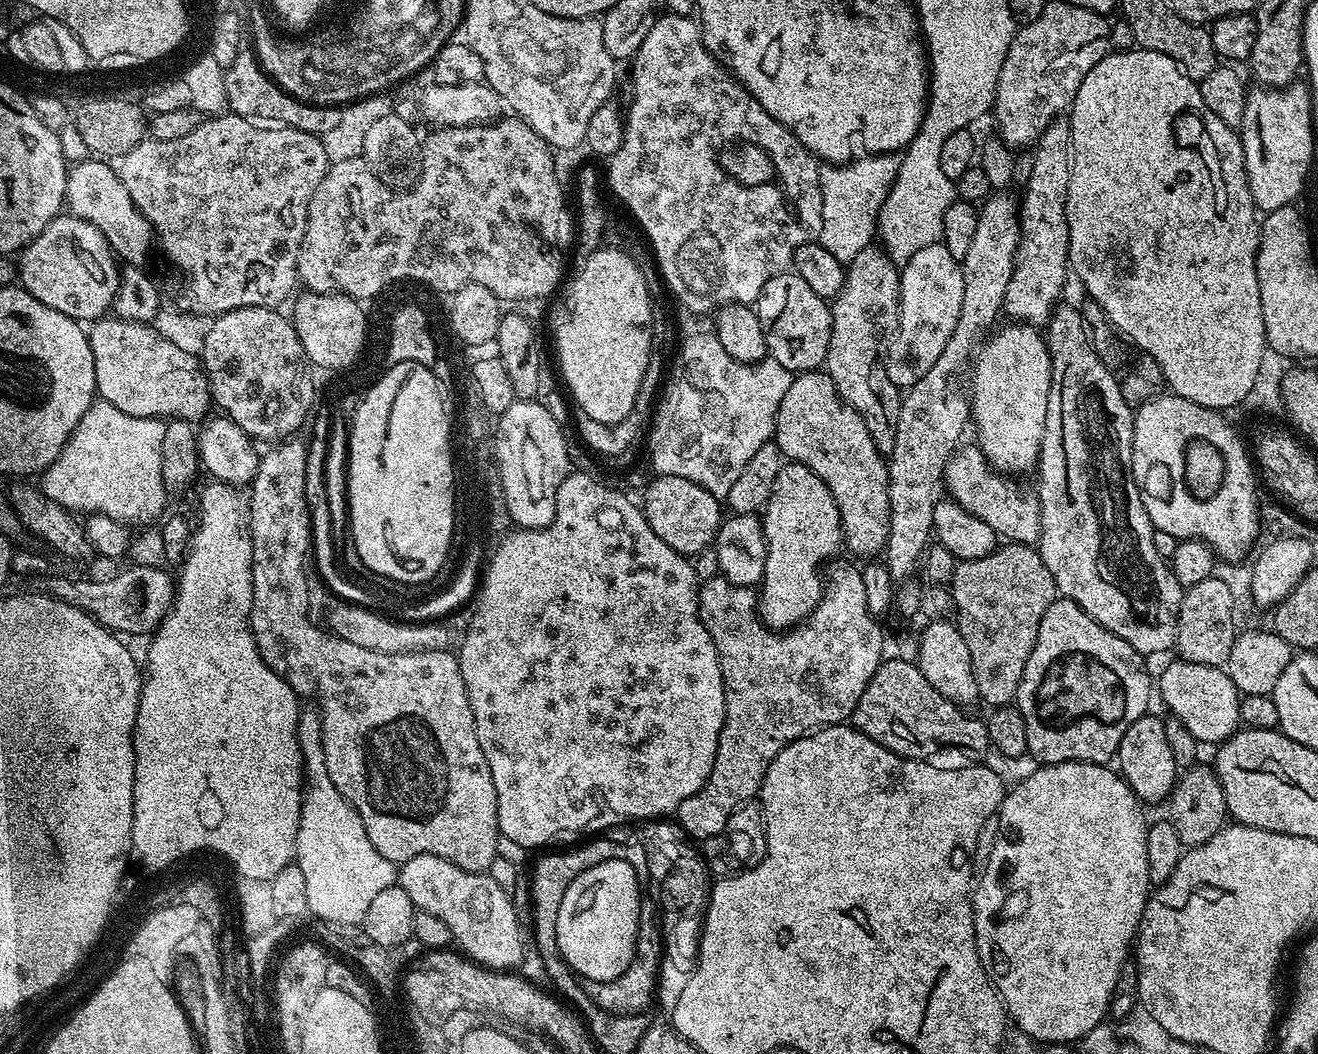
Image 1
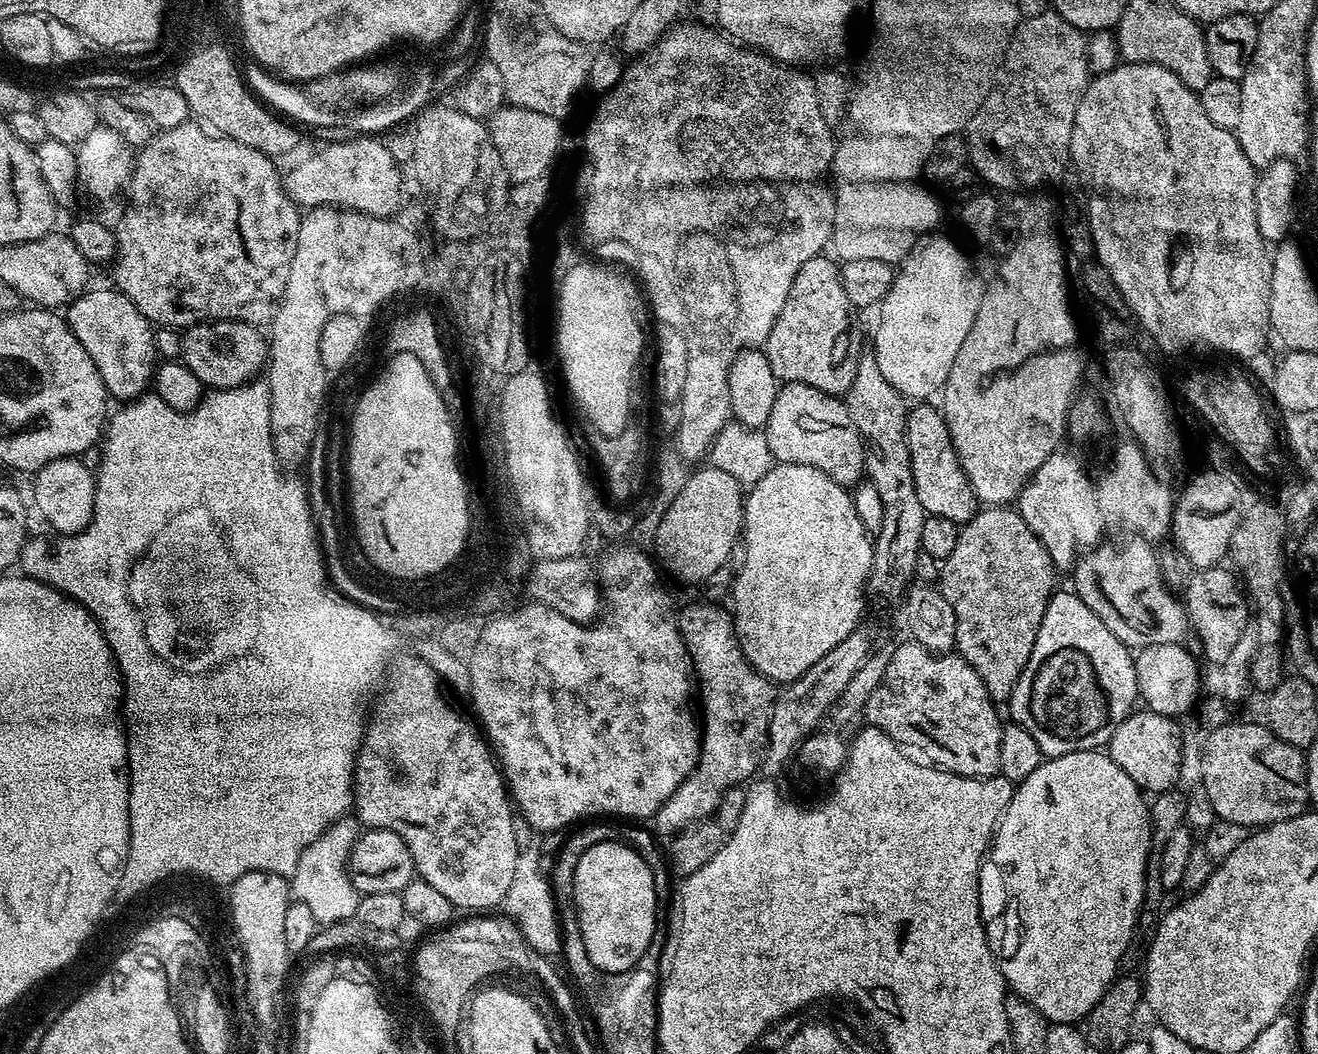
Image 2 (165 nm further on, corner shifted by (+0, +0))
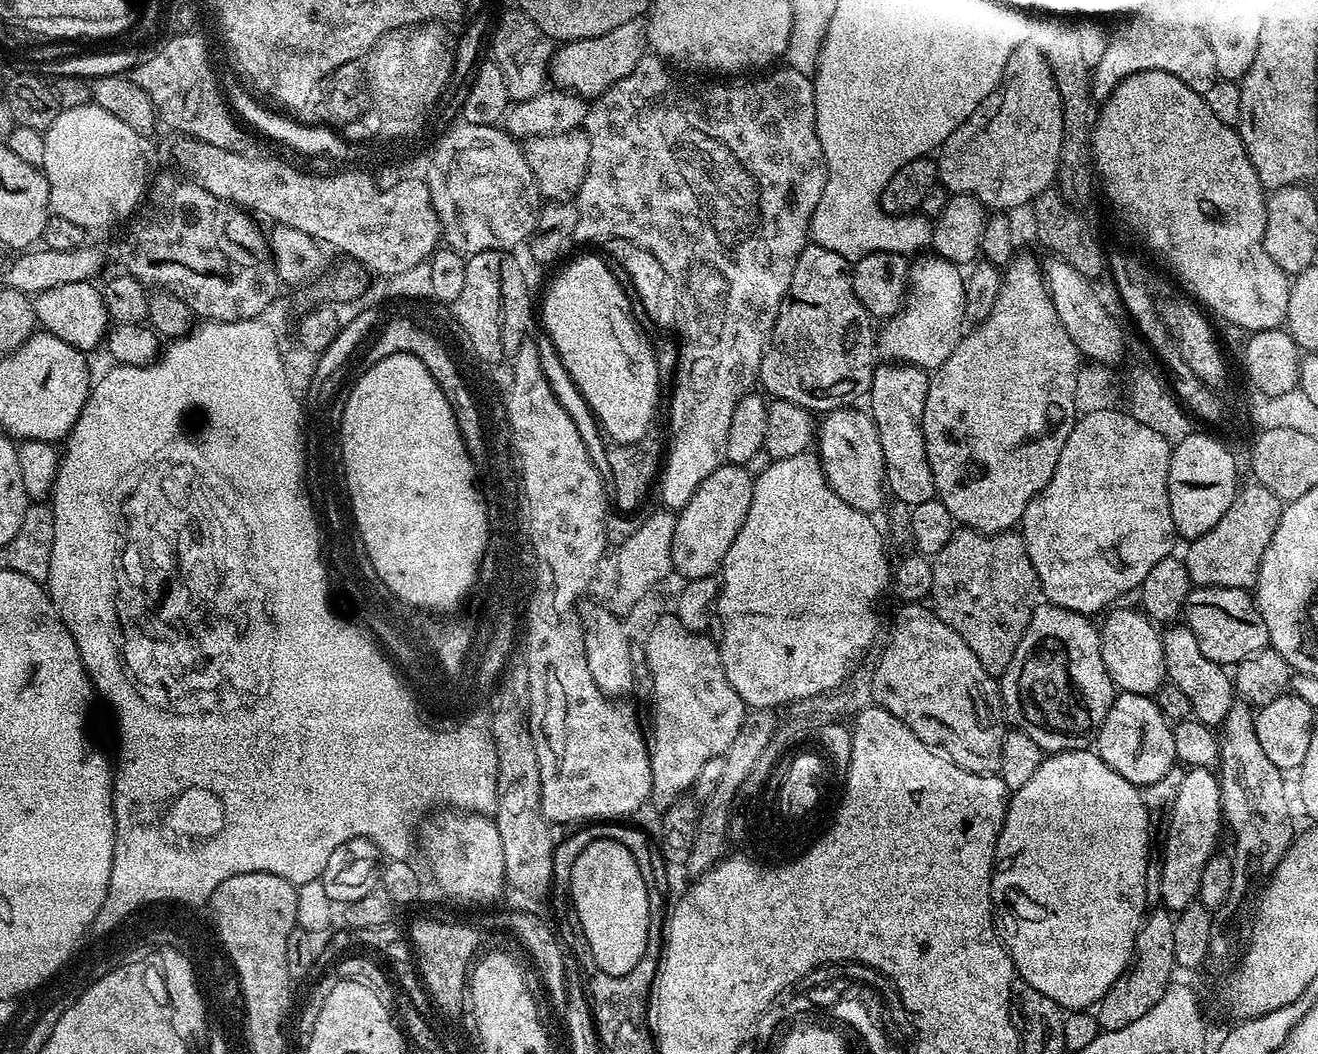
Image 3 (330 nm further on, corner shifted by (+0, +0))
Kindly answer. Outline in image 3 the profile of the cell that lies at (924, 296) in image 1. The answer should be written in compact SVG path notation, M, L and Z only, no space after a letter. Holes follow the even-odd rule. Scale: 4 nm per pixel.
M924 254L915 260L909 265L904 306L887 319L882 334L879 333L877 349L889 361L934 370L953 353L954 346L964 334L965 279L957 265L938 255Z

